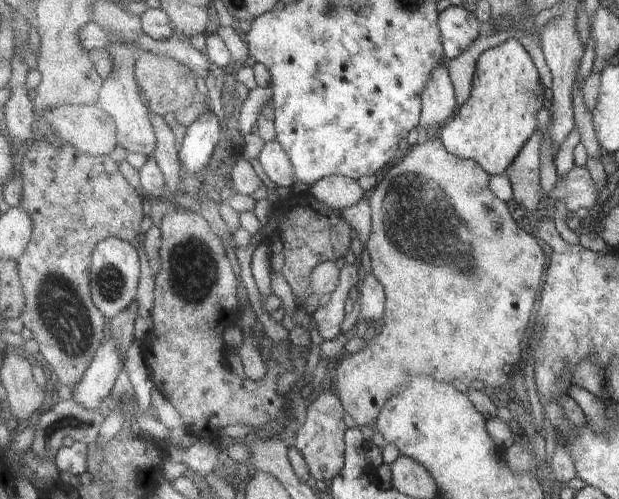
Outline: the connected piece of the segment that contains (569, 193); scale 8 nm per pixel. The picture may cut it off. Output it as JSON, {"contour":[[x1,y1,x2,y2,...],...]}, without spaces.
{"contour":[[574,165,555,185,551,198,565,204,568,211,588,210,597,199,598,189,595,188,590,174,585,167]]}

